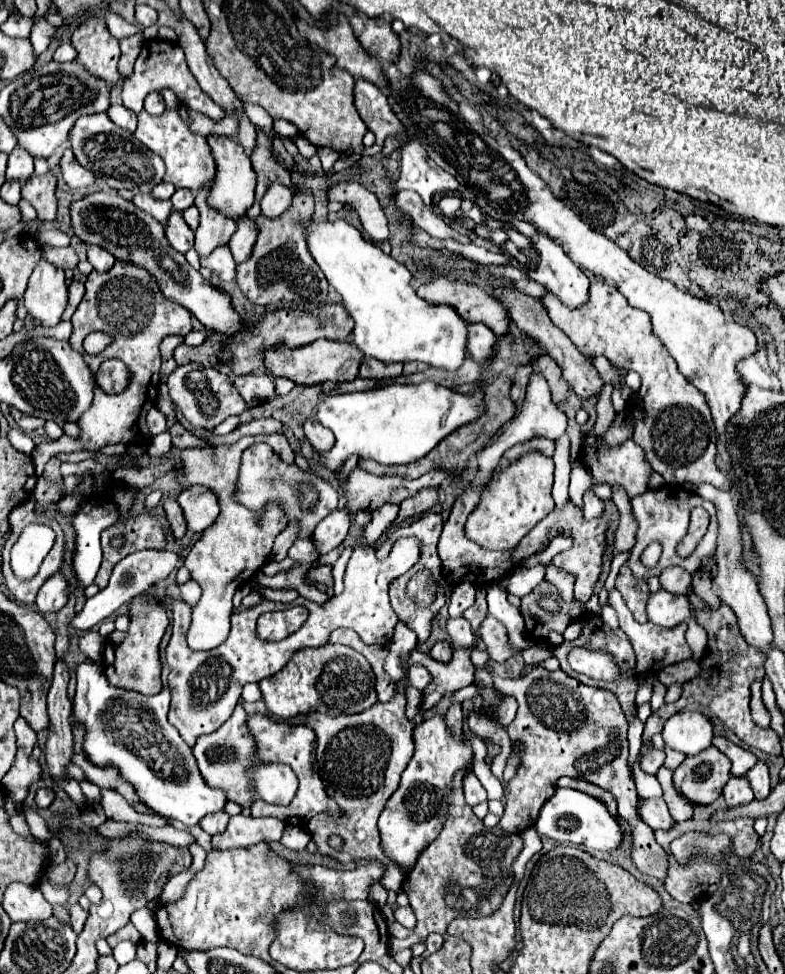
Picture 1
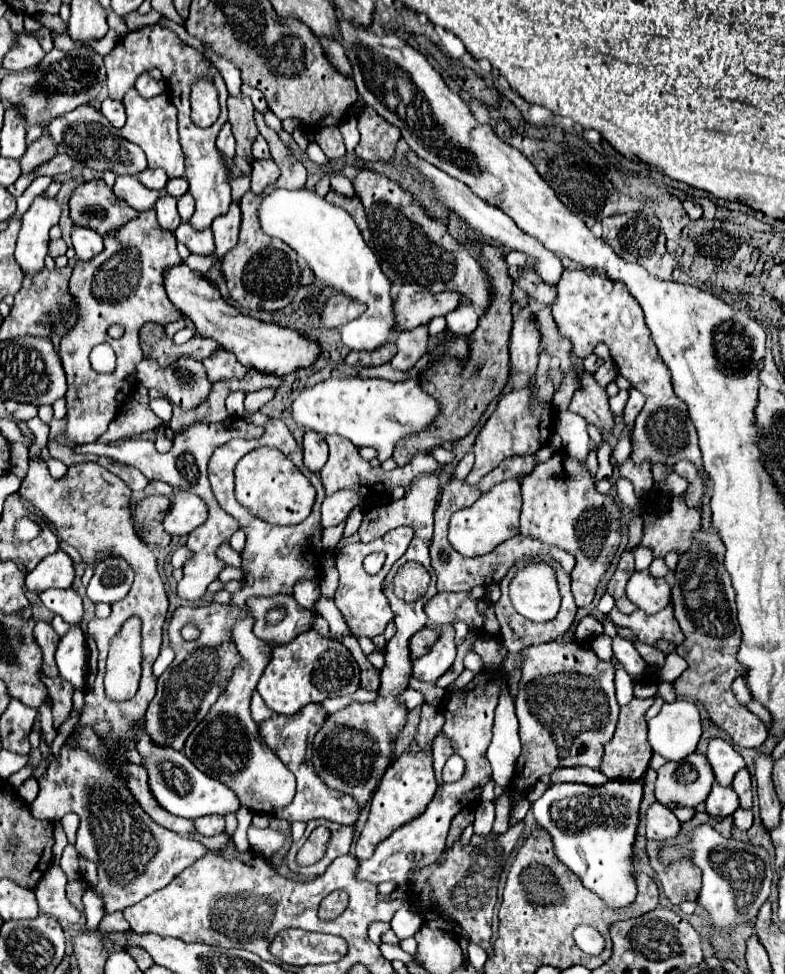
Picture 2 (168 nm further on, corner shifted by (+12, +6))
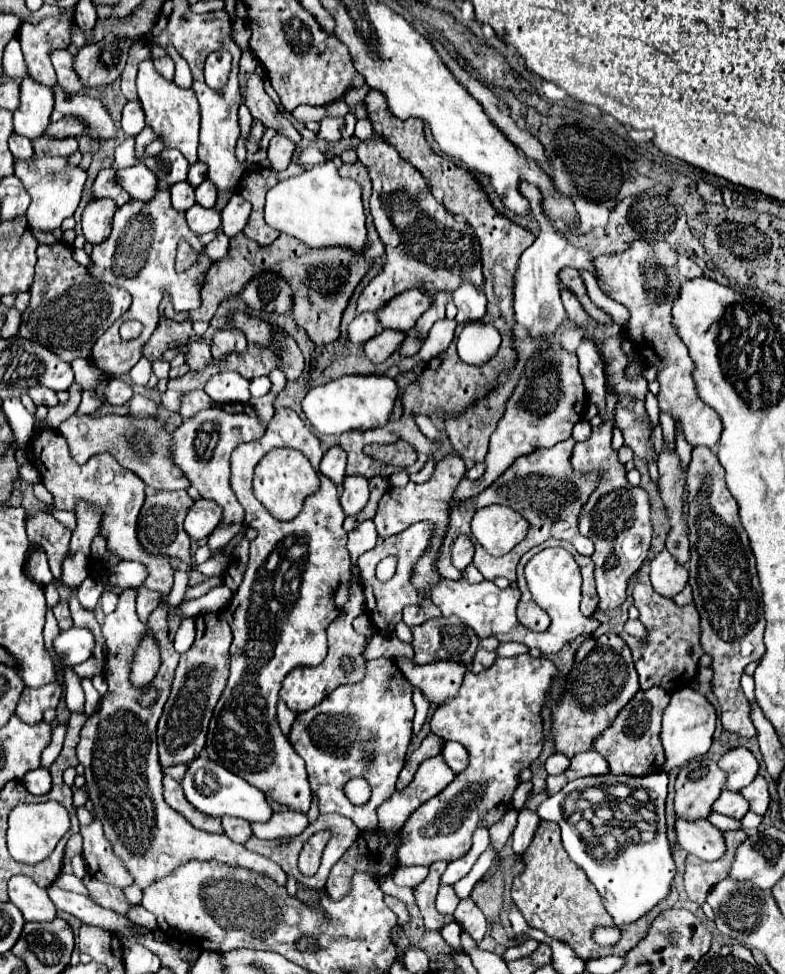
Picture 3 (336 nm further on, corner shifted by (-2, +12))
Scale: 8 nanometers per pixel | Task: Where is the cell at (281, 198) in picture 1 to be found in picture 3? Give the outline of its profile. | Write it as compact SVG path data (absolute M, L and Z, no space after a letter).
M275 135L269 143L269 149L267 149L271 169L283 171L291 163L291 157L293 157L295 149L297 149L297 145L291 139L287 139L285 135Z

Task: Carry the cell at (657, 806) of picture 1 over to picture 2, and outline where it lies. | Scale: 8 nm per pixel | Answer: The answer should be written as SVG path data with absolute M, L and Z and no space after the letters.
M655 801L647 809L645 825L647 825L647 839L655 839L655 841L673 839L681 827L677 817L671 813L671 809L665 809L665 805L661 805L659 801Z

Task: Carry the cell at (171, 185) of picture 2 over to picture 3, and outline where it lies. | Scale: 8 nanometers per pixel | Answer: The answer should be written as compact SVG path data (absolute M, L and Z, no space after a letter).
M197 161L197 163L193 163L193 165L189 167L187 181L189 181L193 187L201 185L201 183L205 181L205 177L207 177L207 165L205 165L203 161Z

